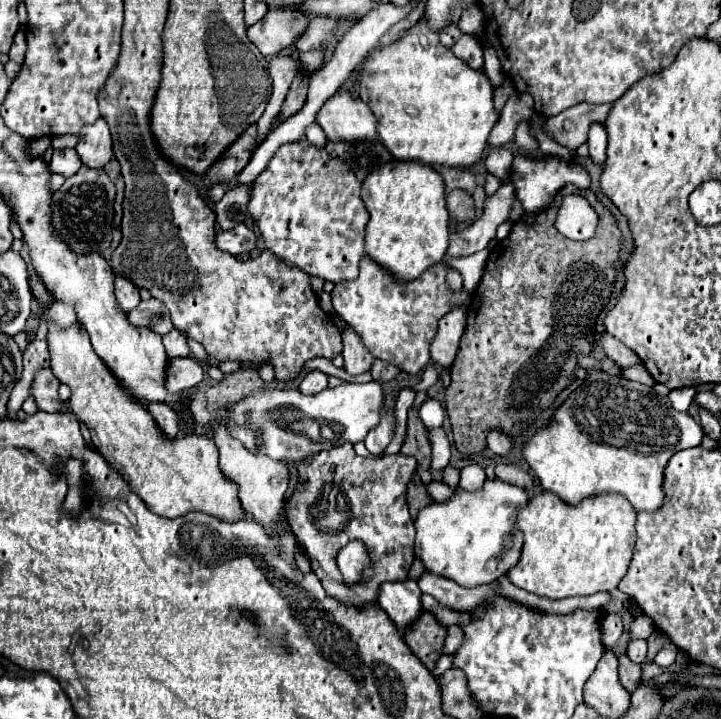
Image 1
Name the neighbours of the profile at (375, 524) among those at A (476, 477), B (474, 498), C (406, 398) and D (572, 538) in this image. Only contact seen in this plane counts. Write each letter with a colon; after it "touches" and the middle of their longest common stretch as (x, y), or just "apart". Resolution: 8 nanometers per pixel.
A: apart
B: touches (414, 538)
C: touches (392, 453)
D: apart

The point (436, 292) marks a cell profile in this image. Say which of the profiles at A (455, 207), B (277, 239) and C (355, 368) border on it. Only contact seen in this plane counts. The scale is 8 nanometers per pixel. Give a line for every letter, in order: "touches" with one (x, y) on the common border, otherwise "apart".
A: apart
B: touches (357, 275)
C: touches (362, 340)

